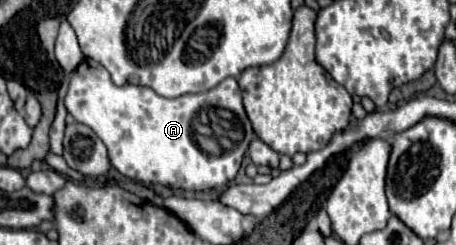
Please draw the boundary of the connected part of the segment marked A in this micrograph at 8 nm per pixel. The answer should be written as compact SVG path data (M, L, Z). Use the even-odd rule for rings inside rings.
M84 58L72 72L64 104L76 122L90 126L106 144L110 164L142 184L172 184L184 190L226 188L254 138L236 78L226 78L208 92L162 98L148 86L116 86L104 66Z

